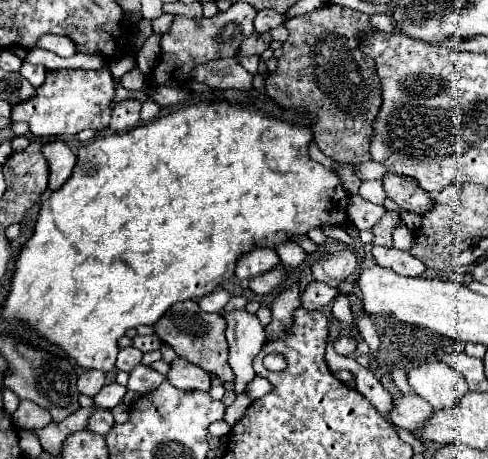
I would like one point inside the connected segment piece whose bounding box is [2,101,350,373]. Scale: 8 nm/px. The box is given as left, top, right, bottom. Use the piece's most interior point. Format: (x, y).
(161, 213)

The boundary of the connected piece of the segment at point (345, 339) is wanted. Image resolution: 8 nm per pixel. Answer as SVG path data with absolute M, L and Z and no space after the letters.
M338 335L334 341L334 349L340 355L350 355L356 351L356 341L350 335Z

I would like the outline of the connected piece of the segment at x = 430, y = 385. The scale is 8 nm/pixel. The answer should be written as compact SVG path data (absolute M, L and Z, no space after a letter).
M444 361L412 367L408 371L408 383L436 411L456 407L458 399L468 393L466 379L460 377L460 373L448 367Z

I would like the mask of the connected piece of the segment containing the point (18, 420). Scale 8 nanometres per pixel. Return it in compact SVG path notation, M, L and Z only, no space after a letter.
M22 399L18 409L12 413L12 421L16 427L40 429L40 427L46 427L48 423L52 423L52 415L50 415L50 411L42 409L40 405Z

